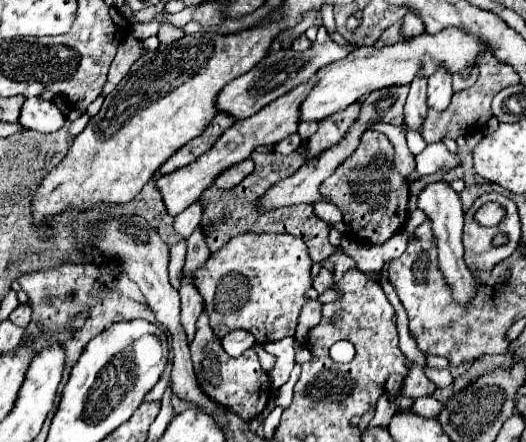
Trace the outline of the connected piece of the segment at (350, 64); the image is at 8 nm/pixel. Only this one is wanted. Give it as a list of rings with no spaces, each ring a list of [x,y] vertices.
[[[446,28],[440,34],[420,34],[410,40],[402,40],[384,48],[356,48],[350,56],[332,62],[318,70],[318,84],[310,90],[308,98],[304,100],[300,108],[302,120],[322,120],[324,116],[332,116],[344,108],[348,108],[352,102],[360,102],[362,96],[390,88],[390,86],[406,86],[416,76],[418,70],[424,78],[430,78],[436,68],[444,68],[448,74],[460,74],[462,78],[468,78],[472,66],[480,58],[480,54],[492,52],[490,46],[484,46],[480,38],[460,30],[460,28]]]

